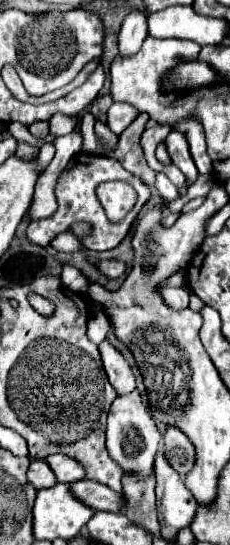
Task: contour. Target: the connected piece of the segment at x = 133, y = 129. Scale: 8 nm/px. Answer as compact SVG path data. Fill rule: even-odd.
M141 112L129 124L129 128L125 128L125 132L119 136L117 150L113 154L107 154L107 156L121 160L121 164L125 164L125 168L129 172L141 176L141 180L145 180L145 184L149 184L151 190L155 190L155 172L145 164L145 158L143 158L143 152L139 146L139 138L141 138L141 132L145 130L147 120L149 120L149 114Z

